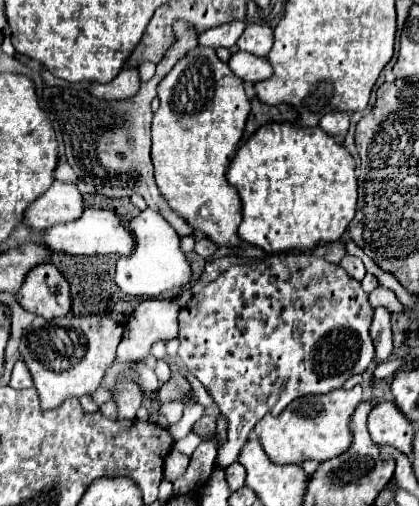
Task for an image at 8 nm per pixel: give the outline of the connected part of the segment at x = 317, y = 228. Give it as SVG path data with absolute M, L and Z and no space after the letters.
M266 123L242 143L232 157L226 179L234 185L242 199L242 223L238 235L242 241L256 245L268 253L286 249L312 249L318 243L338 241L348 229L356 213L356 173L354 157L326 135L320 127L300 127L294 123Z

